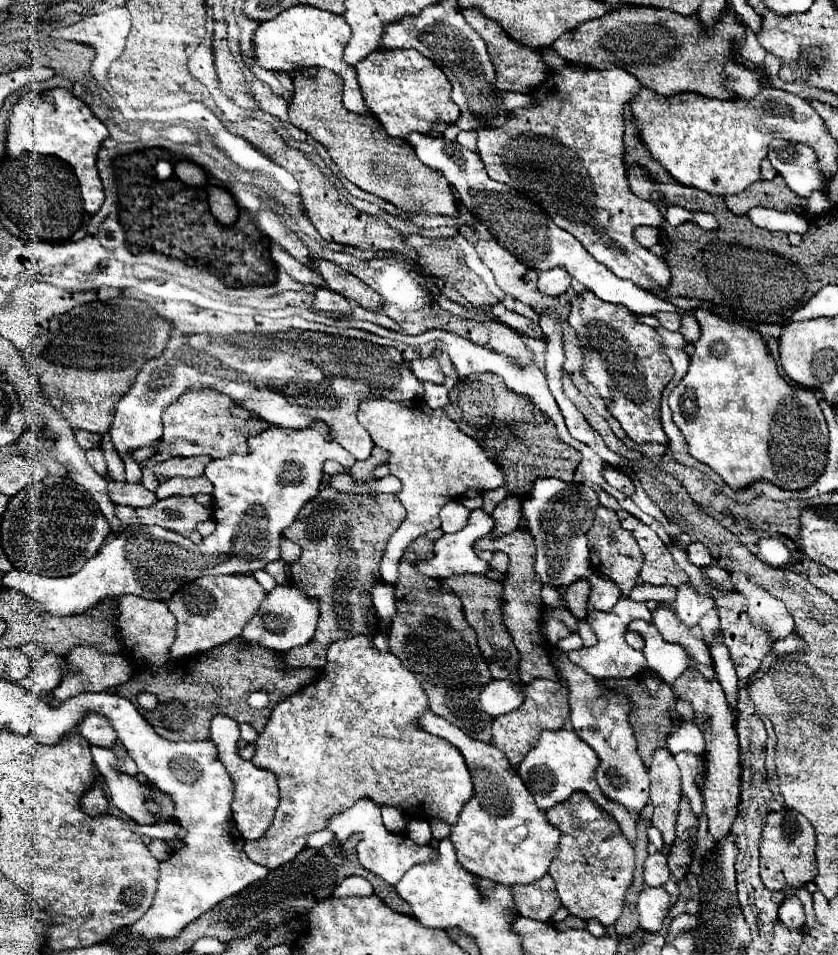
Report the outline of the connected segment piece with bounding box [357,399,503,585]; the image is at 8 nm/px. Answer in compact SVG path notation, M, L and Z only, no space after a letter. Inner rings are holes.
M369 399L363 401L359 405L359 423L369 431L373 443L377 447L383 447L391 453L391 475L399 477L403 481L403 489L397 493L399 501L405 505L407 509L407 519L401 523L401 527L397 529L397 533L389 539L385 555L381 559L381 579L389 585L395 585L399 579L399 563L403 559L405 549L421 535L439 529L441 521L439 521L439 511L443 509L443 505L447 505L453 499L459 499L465 489L477 489L477 491L487 491L487 489L495 489L503 483L503 473L501 469L485 455L485 451L481 449L481 445L465 435L447 415L443 409L429 409L425 405L425 401L421 399L411 399L411 401L401 401L401 403L393 403L387 399Z

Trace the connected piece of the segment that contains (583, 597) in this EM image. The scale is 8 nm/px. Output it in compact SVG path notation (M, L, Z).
M577 579L567 587L567 593L565 593L567 607L575 617L587 615L587 597L589 597L589 583L585 579Z

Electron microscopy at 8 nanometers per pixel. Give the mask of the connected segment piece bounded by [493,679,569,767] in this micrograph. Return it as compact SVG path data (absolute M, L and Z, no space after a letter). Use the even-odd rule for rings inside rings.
M549 679L533 681L525 685L527 697L519 709L493 719L493 745L505 753L505 757L513 767L517 767L525 759L527 751L533 747L541 731L545 729L557 731L563 727L563 721L569 717L567 693L569 693L567 687L563 687L559 681L549 681Z

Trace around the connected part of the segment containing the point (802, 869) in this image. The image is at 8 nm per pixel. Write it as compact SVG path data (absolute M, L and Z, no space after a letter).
M793 809L771 811L765 821L763 837L761 837L761 879L767 889L783 891L783 889L801 889L817 875L815 863L815 829L811 823Z

